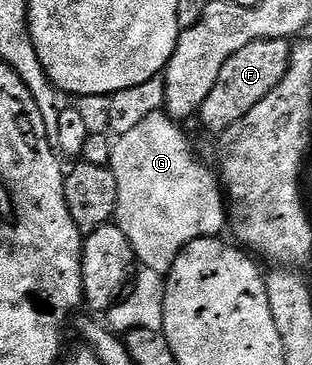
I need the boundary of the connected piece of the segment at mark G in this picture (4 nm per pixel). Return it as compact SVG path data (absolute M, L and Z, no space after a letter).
M164 110L148 114L135 129L112 140L108 163L117 190L115 225L123 229L123 237L127 237L131 245L134 260L163 277L168 275L171 265L188 243L220 236L221 230L227 227L227 203L218 178L193 156L184 133L177 127L180 127L178 120L172 119Z

